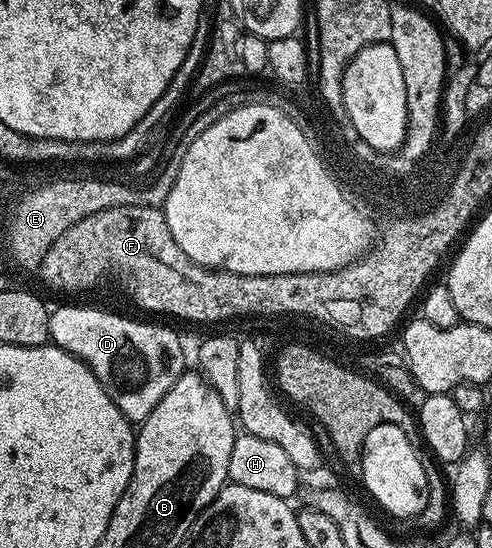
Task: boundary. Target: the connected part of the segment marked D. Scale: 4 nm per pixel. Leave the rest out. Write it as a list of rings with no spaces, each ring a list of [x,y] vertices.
[[[62,305],[50,315],[50,341],[76,355],[100,379],[104,391],[131,423],[140,423],[164,399],[166,392],[187,368],[182,341],[162,325],[133,321],[106,309]]]

